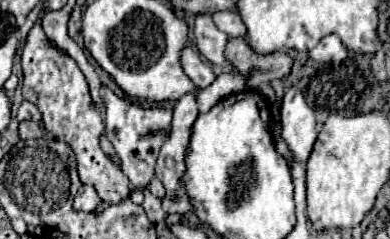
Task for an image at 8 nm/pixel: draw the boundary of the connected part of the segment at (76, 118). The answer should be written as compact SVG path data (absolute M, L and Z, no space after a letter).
M37 22L29 32L27 46L21 56L23 64L23 96L25 100L33 102L41 114L41 126L47 128L49 136L53 134L57 140L65 140L75 156L77 156L77 170L83 184L93 184L99 198L109 204L119 204L129 198L131 188L127 176L121 172L119 164L115 164L99 146L99 136L105 132L105 122L101 112L93 106L89 88L85 82L83 72L77 68L75 60L57 50L41 30Z

